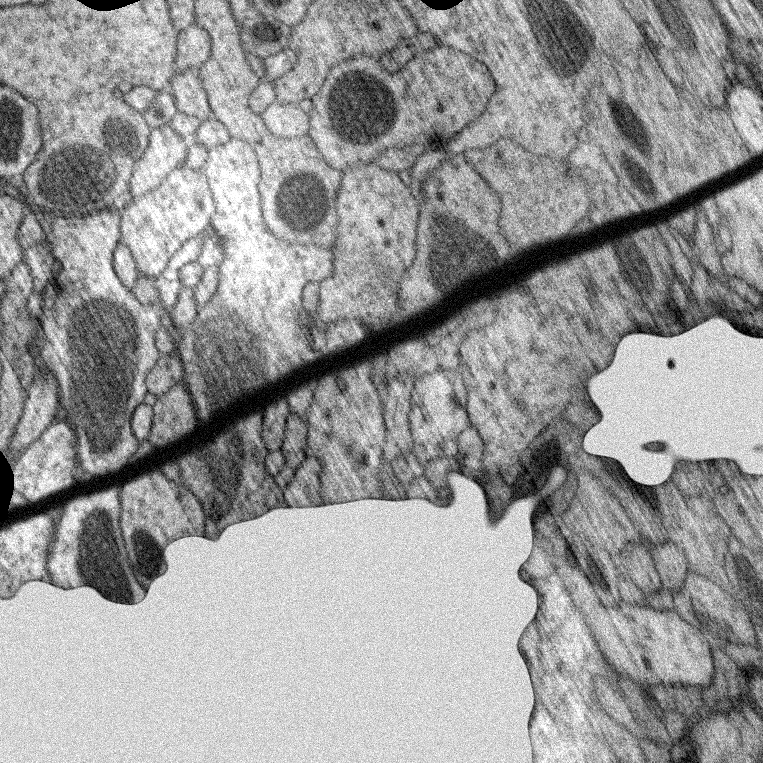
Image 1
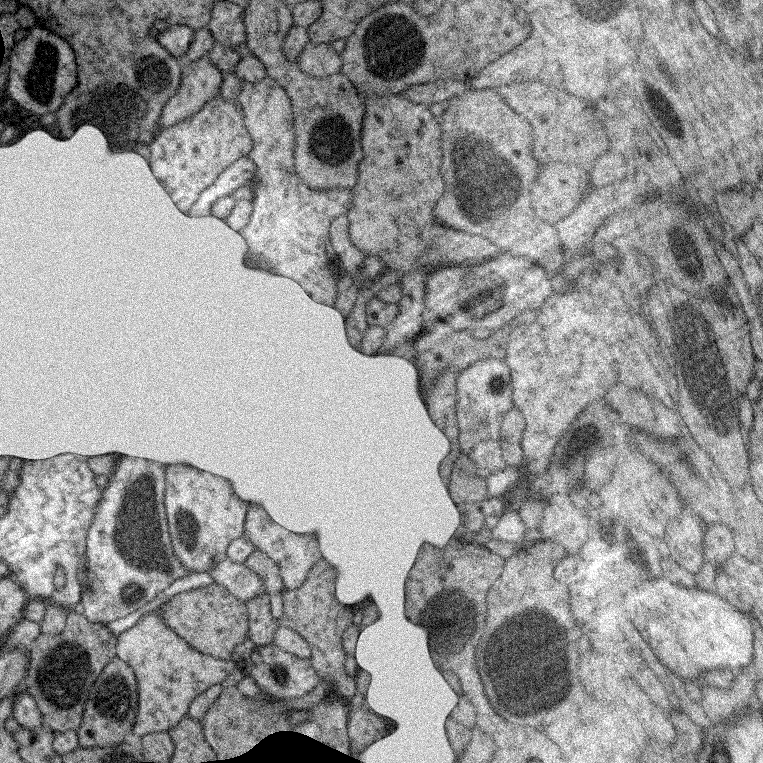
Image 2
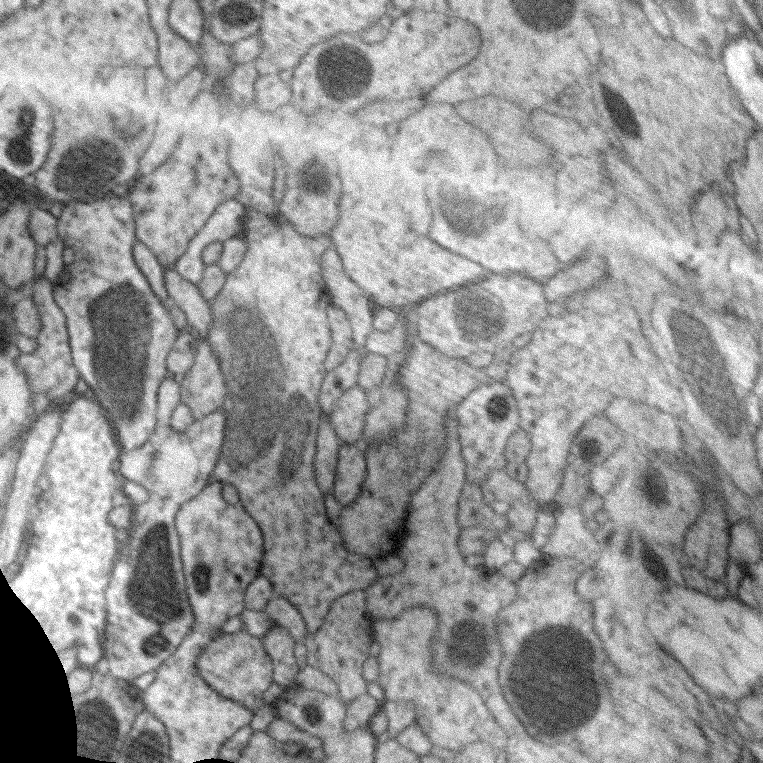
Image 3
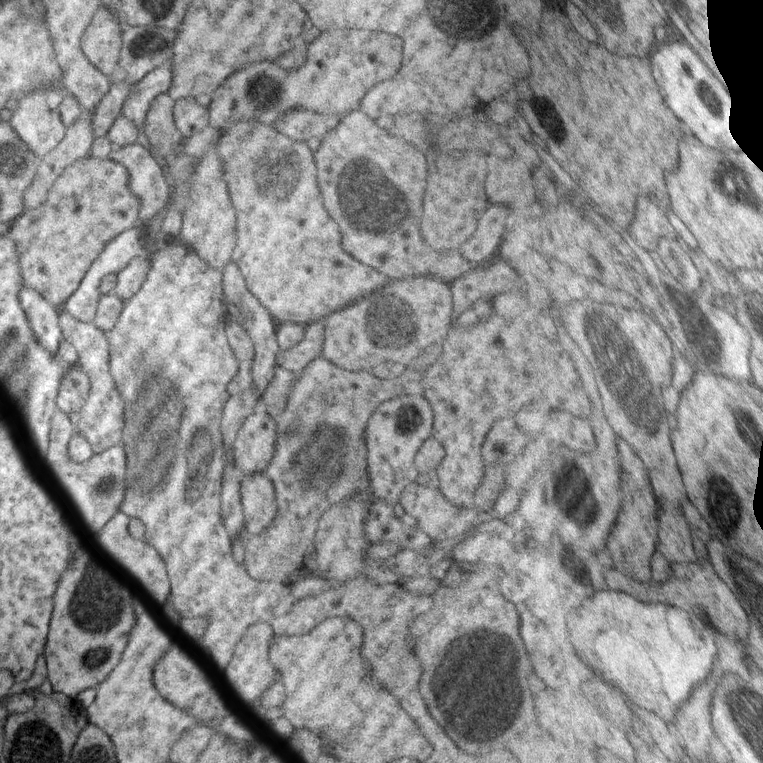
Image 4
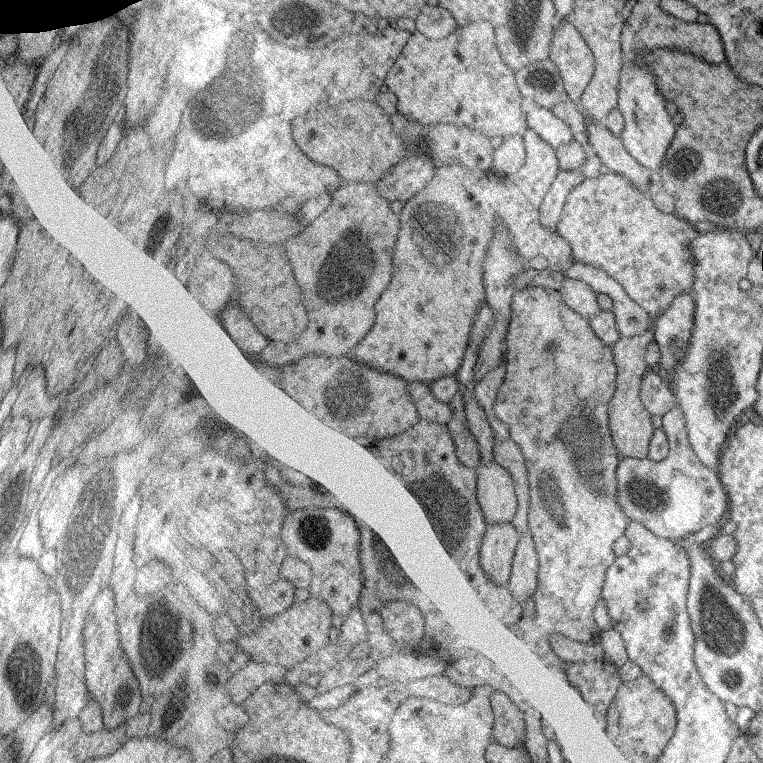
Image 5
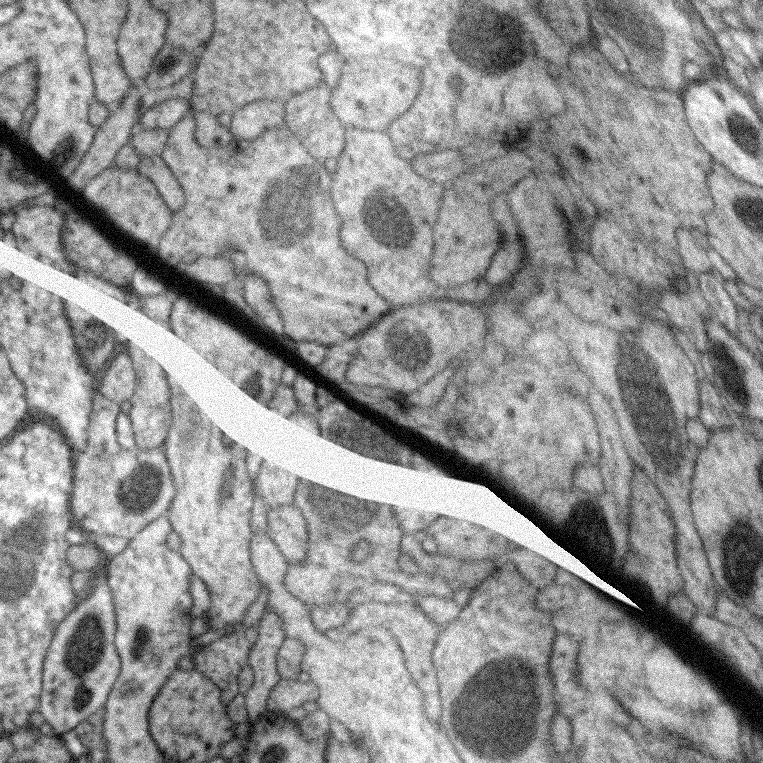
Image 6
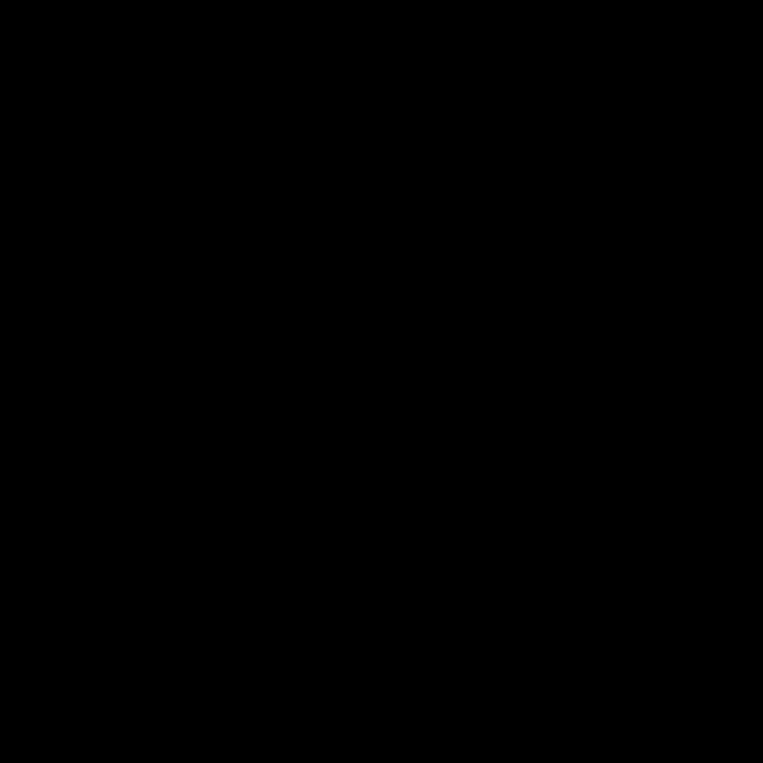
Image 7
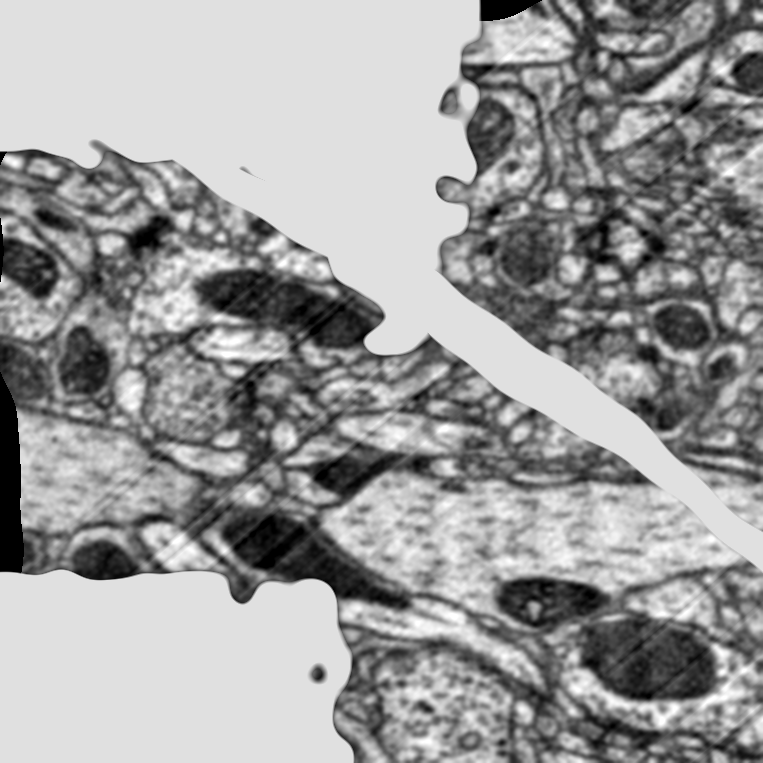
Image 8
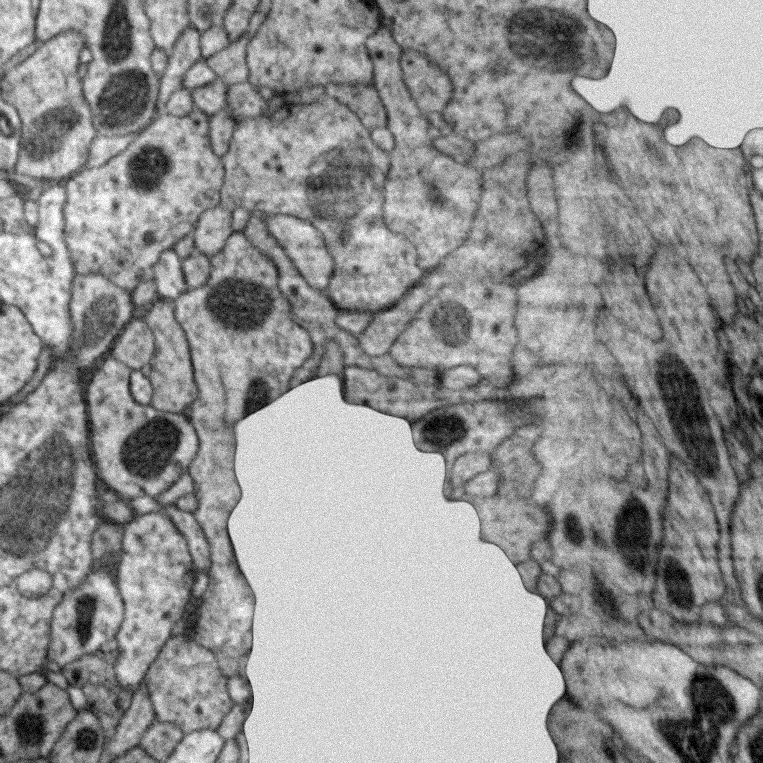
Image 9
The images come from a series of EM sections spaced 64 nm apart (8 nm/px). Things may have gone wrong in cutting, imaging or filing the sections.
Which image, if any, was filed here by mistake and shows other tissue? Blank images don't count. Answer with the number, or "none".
8

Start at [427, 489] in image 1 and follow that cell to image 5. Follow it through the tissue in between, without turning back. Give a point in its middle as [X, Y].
[353, 632]

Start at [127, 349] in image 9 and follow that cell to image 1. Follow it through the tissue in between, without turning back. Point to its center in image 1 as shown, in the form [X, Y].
[169, 370]

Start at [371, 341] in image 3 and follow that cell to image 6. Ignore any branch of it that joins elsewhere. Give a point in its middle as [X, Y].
[334, 370]

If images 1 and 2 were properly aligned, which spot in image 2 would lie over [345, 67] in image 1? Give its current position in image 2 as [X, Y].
[382, 9]

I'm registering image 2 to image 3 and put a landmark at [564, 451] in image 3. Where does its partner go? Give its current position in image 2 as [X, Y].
[557, 434]

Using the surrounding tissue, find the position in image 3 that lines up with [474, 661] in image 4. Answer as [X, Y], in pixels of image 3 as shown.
[549, 655]

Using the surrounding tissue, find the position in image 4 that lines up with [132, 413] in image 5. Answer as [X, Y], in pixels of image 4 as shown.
[562, 265]

